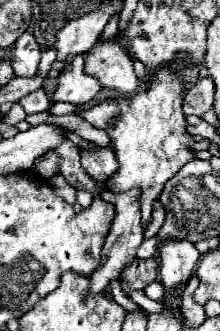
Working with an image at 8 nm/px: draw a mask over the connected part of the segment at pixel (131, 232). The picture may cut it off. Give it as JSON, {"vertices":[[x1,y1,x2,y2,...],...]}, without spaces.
{"vertices":[[101,192,101,198,115,204,115,220,109,228,109,234,107,234,107,240,105,240,105,246,101,250,101,266,89,274,89,296,95,296,99,294,111,280,117,280,123,272,123,268,127,264,131,264,135,260,135,250,141,246,143,242,143,230,141,230,141,214,137,212,137,192,123,192,121,196,109,196,109,192]]}

